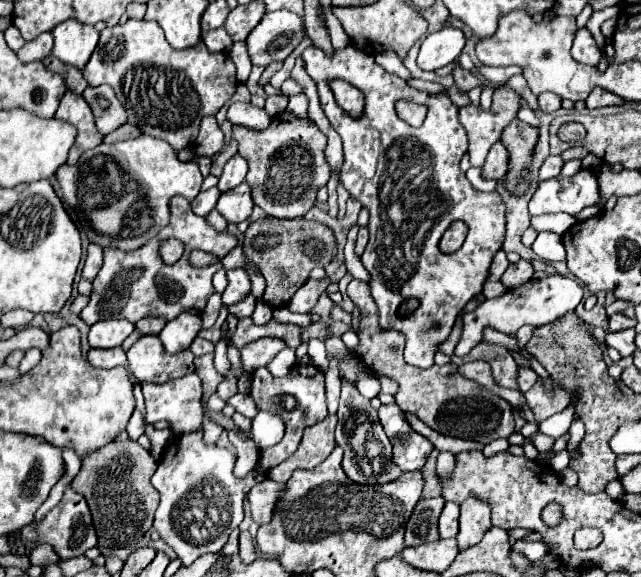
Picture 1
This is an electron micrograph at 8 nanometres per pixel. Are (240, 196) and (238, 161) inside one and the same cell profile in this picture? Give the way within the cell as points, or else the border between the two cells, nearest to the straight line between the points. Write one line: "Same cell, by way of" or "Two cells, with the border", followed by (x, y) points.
Two cells, with the border (221, 193), (227, 192), (228, 190), (232, 190), (232, 188), (236, 188), (236, 186), (239, 186), (242, 182), (245, 181)

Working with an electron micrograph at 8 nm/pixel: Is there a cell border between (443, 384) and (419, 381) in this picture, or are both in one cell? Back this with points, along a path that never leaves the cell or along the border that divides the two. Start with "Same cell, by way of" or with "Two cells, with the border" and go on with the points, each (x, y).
Same cell, by way of (431, 378)

